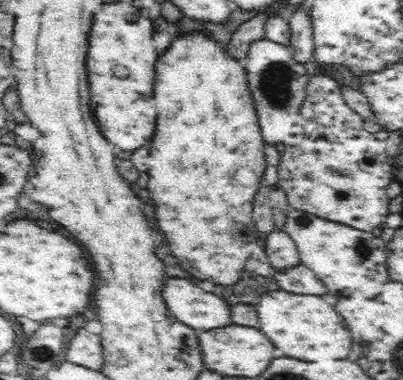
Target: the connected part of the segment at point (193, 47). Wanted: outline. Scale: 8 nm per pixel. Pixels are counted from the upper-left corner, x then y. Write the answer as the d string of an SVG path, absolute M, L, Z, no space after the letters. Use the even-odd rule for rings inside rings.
M191 32L183 34L177 39L173 39L171 45L165 50L163 55L158 56L154 61L155 73L159 77L157 85L153 85L153 103L155 103L155 109L157 109L157 115L155 115L155 129L153 129L153 135L149 139L149 157L147 157L147 167L145 167L145 175L147 175L147 181L145 181L145 189L147 189L147 195L149 199L153 201L153 215L155 215L155 225L157 229L161 231L163 235L163 241L165 245L169 247L171 255L177 257L181 263L183 263L183 269L187 271L193 271L193 275L189 275L196 280L204 280L211 285L221 285L221 287L231 287L237 283L237 279L241 277L242 269L245 269L245 263L247 259L265 259L269 261L265 249L263 249L263 235L269 233L269 231L259 231L253 223L253 197L257 194L255 189L259 187L257 185L257 179L261 177L261 169L264 166L264 155L262 143L263 139L260 136L259 128L257 127L256 115L254 107L251 101L251 94L249 94L249 88L247 88L247 82L245 81L245 74L243 68L240 66L239 61L233 57L230 57L223 48L219 47L211 37L201 32ZM243 225L253 225L253 229L257 229L257 241L253 241L253 245L249 245L249 253L243 249L247 243L241 243L237 239L233 239L233 233L235 231L245 231Z

